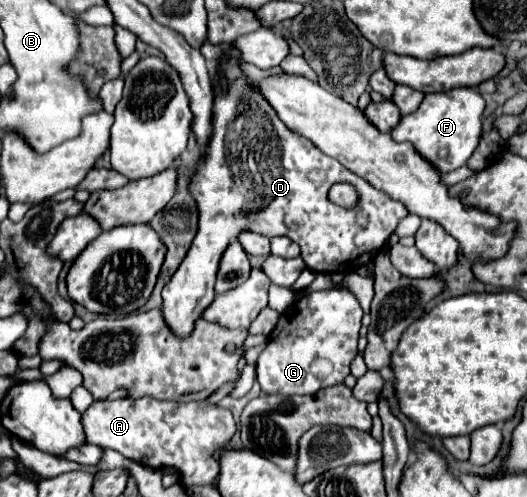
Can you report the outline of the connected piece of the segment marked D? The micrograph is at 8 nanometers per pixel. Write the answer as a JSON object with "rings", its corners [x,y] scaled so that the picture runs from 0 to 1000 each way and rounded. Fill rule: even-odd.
{"rings":[[[436,97],[436,109],[440,121],[417,133],[440,169],[433,185],[406,177],[406,270],[387,330],[380,330],[361,370],[380,427],[376,471],[307,588],[307,632],[334,680],[357,680],[387,620],[402,612],[417,515],[459,463],[558,483],[573,499],[573,523],[596,547],[664,551],[713,519],[755,447],[774,435],[767,410],[660,346],[641,322],[615,314],[584,278],[550,266],[493,185],[474,177],[463,145],[444,125],[455,121],[452,105]],[[638,366],[660,366],[683,386],[683,406],[672,423],[645,419],[622,402],[622,382]]]}

